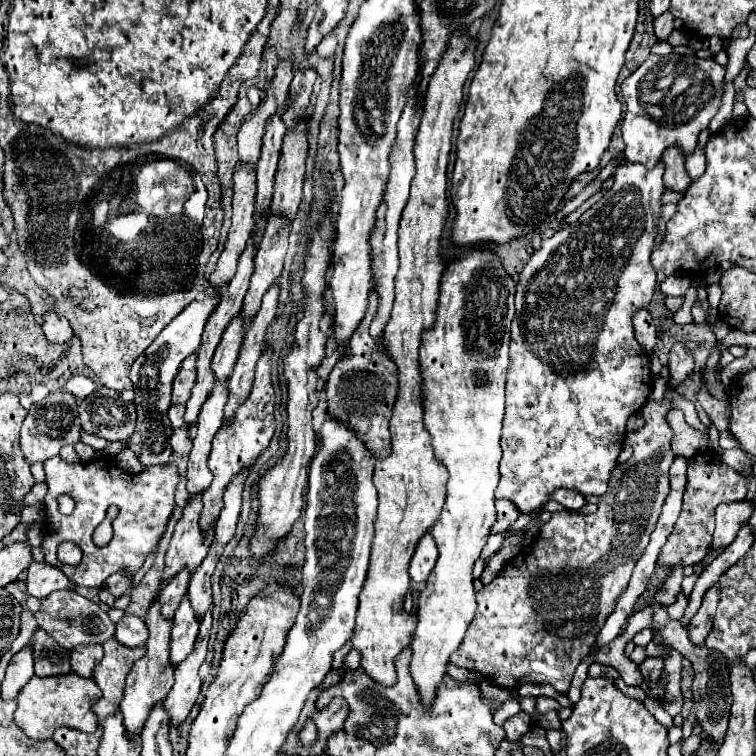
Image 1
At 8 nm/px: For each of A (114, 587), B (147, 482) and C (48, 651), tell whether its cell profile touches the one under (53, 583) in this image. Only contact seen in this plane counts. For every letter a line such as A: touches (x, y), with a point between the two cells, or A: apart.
A: apart
B: touches (60, 570)
C: apart

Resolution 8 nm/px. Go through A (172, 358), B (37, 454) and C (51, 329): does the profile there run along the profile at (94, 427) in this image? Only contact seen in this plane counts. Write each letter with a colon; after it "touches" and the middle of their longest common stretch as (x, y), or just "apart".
A: touches (135, 420)
B: touches (79, 416)
C: apart

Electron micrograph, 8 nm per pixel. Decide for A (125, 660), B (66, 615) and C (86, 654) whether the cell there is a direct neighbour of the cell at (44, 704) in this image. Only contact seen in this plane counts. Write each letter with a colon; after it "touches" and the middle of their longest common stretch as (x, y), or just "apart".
A: touches (97, 700)
B: apart
C: touches (80, 675)

